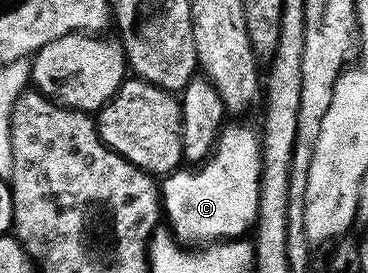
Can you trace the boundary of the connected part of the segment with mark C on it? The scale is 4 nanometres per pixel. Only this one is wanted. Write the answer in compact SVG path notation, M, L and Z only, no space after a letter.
M232 123L219 131L218 144L205 163L193 169L171 171L161 180L160 207L165 222L166 219L170 222L169 230L183 244L214 245L219 241L233 241L245 236L257 220L263 143L257 130Z

